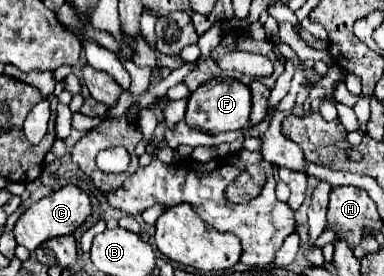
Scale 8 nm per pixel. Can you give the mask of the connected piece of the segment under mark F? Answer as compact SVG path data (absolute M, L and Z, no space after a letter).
M219 78L219 80L209 80L209 82L201 84L189 96L185 120L195 130L201 130L207 134L219 134L219 132L243 128L249 122L249 112L251 112L251 90L249 90L249 86L245 86L237 80Z

